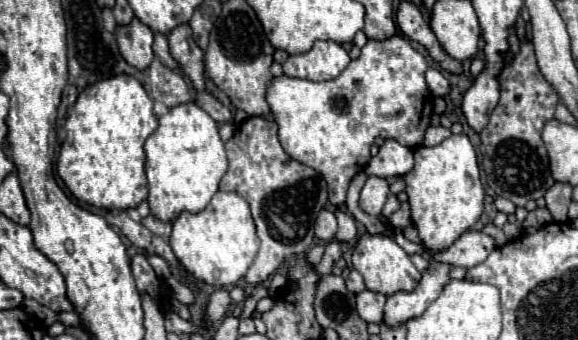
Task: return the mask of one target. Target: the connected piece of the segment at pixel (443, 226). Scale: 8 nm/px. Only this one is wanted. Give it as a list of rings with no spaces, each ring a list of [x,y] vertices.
[[[453,134],[441,144],[415,150],[415,168],[405,176],[411,218],[427,248],[445,250],[483,214],[485,190],[479,178],[475,150],[465,134]]]

